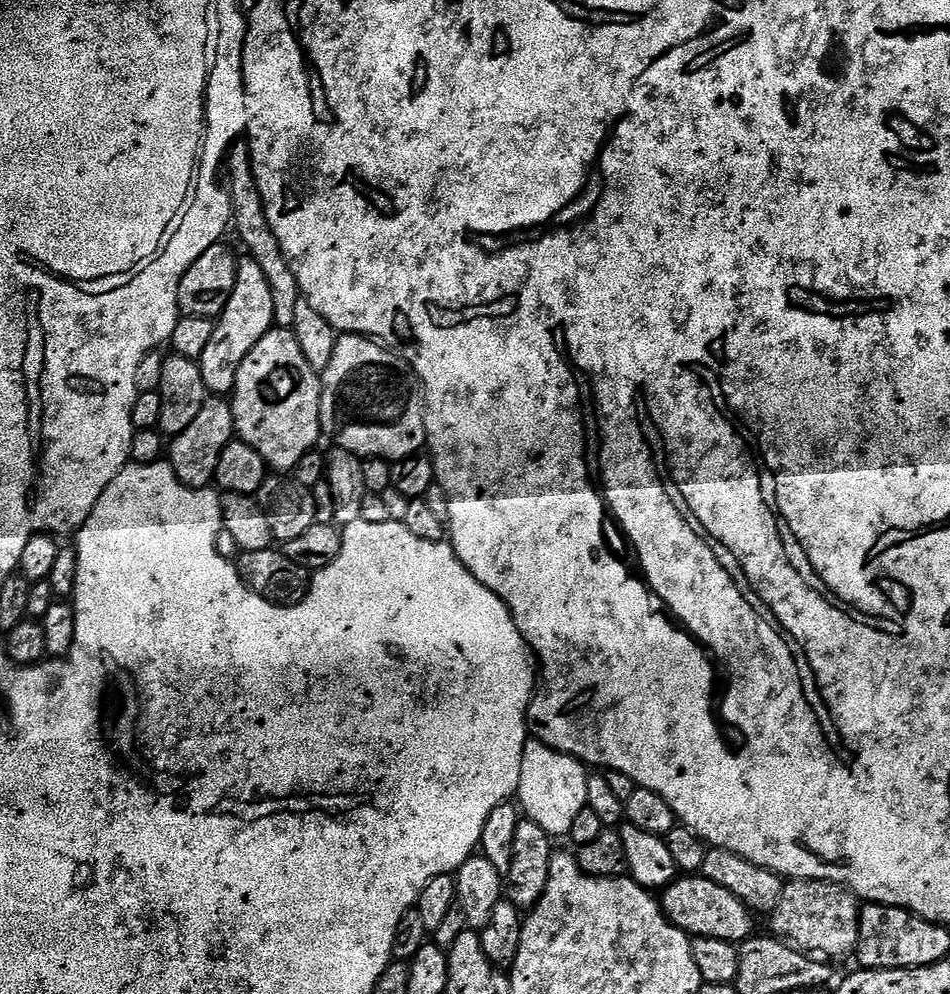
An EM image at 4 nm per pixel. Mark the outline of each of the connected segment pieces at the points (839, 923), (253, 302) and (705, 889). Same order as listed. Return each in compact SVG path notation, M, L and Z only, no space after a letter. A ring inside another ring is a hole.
M789 879L778 904L770 913L770 932L776 939L805 952L807 956L827 958L829 961L851 957L858 942L861 907L861 901L843 884L831 884L828 880Z
M244 258L236 265L236 281L234 288L220 315L215 317L210 334L210 342L202 350L198 365L205 389L212 394L231 393L236 381L236 371L241 362L258 346L258 342L272 327L276 304L272 291L266 282L266 274L262 274L262 266L250 258Z
M699 874L681 875L675 882L663 889L659 897L660 907L668 915L668 921L695 938L718 938L739 945L753 935L753 913L730 890L722 890L716 882L710 882Z

